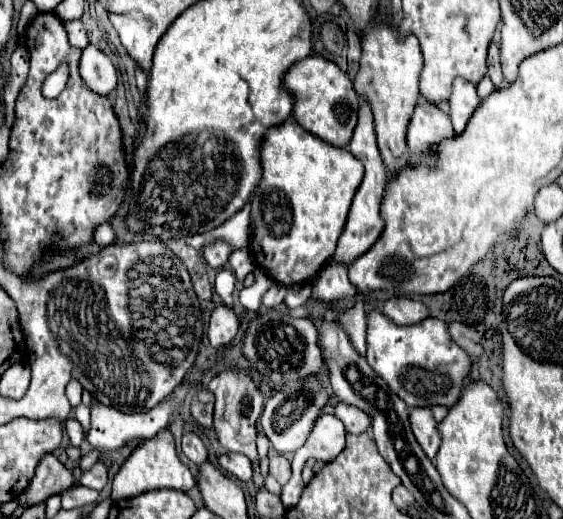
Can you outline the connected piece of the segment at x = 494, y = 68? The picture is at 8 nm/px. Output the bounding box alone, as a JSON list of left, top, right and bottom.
[488,43,502,87]

